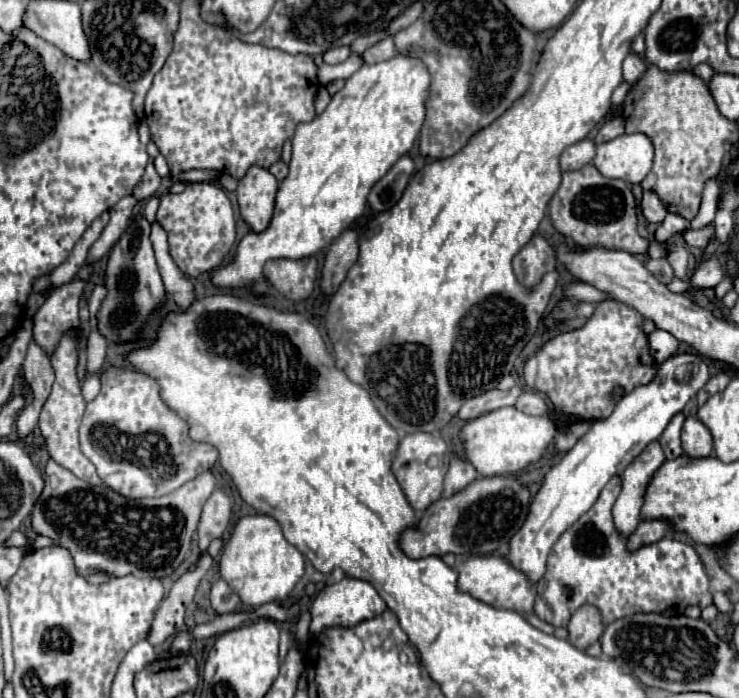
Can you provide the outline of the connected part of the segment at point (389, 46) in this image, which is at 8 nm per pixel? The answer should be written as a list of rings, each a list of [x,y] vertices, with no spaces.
[[[387,36],[383,40],[379,40],[377,44],[369,46],[361,58],[365,64],[375,64],[375,62],[383,62],[389,60],[391,56],[395,56],[395,44],[393,44],[393,36]]]

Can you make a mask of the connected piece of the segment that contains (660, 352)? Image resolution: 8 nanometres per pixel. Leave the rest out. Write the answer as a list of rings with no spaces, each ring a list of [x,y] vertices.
[[[655,330],[655,332],[649,336],[649,346],[651,346],[651,356],[655,358],[655,362],[661,364],[663,360],[667,360],[669,356],[673,356],[673,354],[677,352],[679,342],[677,342],[669,332]]]

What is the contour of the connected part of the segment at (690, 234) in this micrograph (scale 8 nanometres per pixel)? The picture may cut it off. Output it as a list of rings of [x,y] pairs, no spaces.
[[[713,224],[707,226],[707,228],[701,228],[701,230],[691,230],[691,228],[687,228],[687,230],[681,232],[681,238],[683,238],[689,246],[693,246],[693,248],[703,248],[703,246],[707,246],[707,244],[711,242],[711,238],[713,238]]]

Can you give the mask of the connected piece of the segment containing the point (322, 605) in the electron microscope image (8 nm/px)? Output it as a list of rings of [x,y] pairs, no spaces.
[[[345,576],[341,582],[329,584],[317,594],[317,598],[311,606],[311,626],[309,626],[309,630],[313,634],[317,634],[317,632],[321,632],[329,626],[345,626],[345,628],[355,626],[363,620],[371,620],[371,618],[379,616],[385,608],[387,608],[385,600],[377,594],[377,590],[369,582]]]

